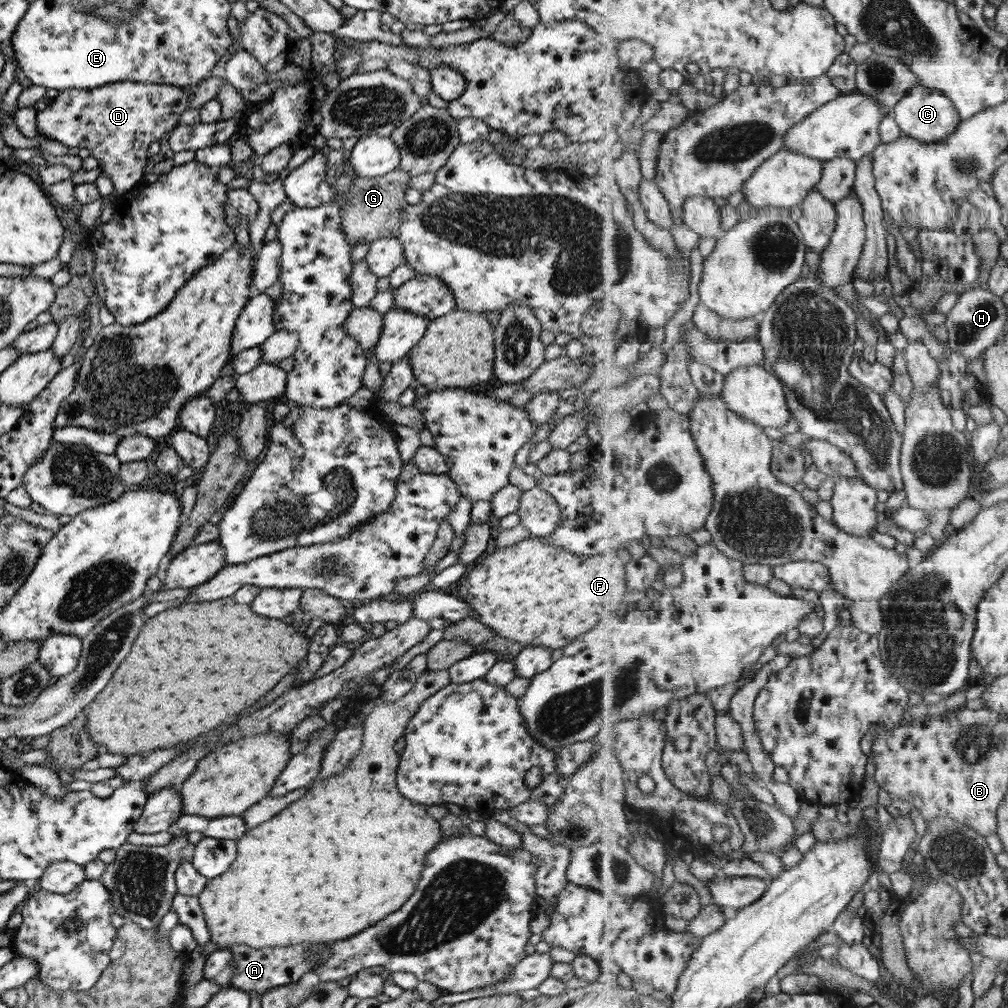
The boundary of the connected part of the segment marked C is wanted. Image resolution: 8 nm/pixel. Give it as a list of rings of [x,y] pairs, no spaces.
[[[918,84],[917,87],[909,90],[909,93],[902,99],[893,111],[895,121],[902,130],[902,134],[923,143],[937,143],[946,140],[955,133],[955,130],[961,124],[962,116],[959,115],[958,109],[955,108],[951,98],[941,94],[939,90],[932,90]]]

